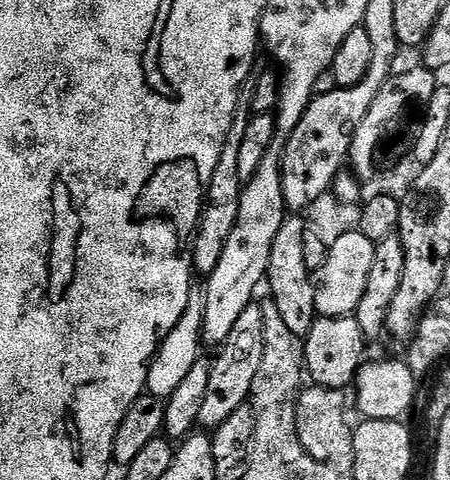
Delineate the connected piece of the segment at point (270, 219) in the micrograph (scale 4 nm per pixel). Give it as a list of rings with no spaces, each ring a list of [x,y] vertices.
[[[277,157],[267,162],[259,161],[253,171],[254,179],[241,187],[238,195],[238,210],[235,212],[235,223],[223,246],[223,252],[213,272],[205,279],[206,310],[201,311],[201,341],[225,342],[231,328],[247,311],[254,289],[264,278],[265,267],[269,258],[271,244],[275,234],[288,217],[288,207],[282,200],[282,176]]]

